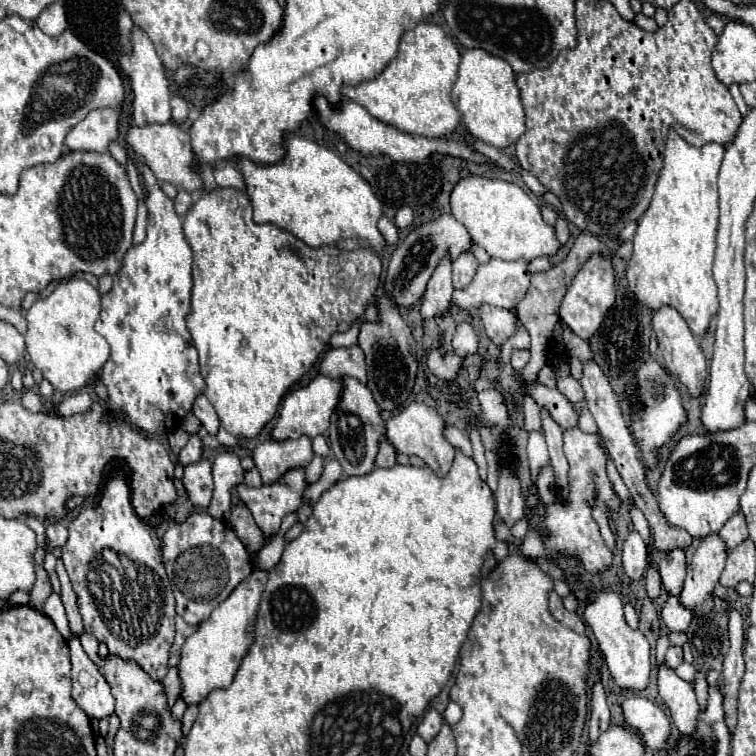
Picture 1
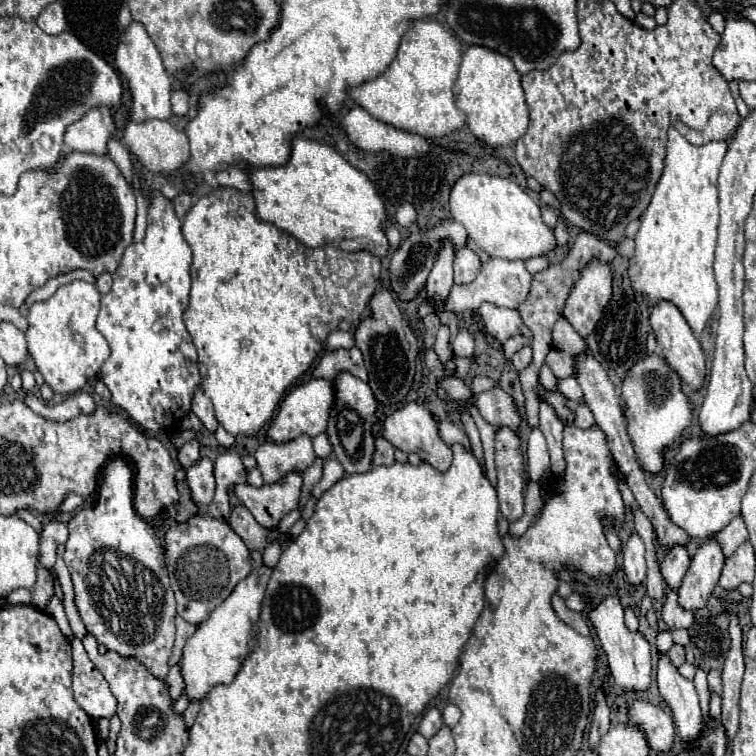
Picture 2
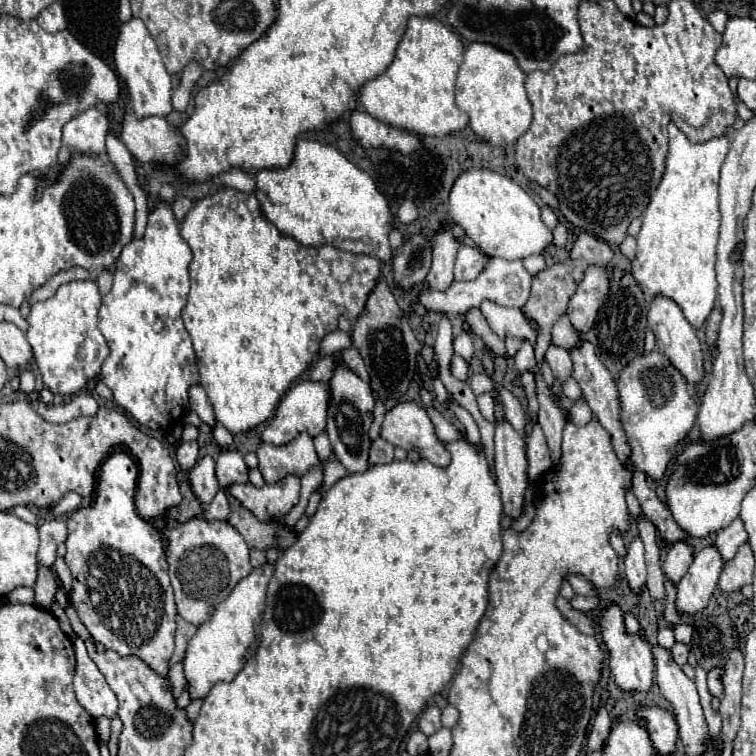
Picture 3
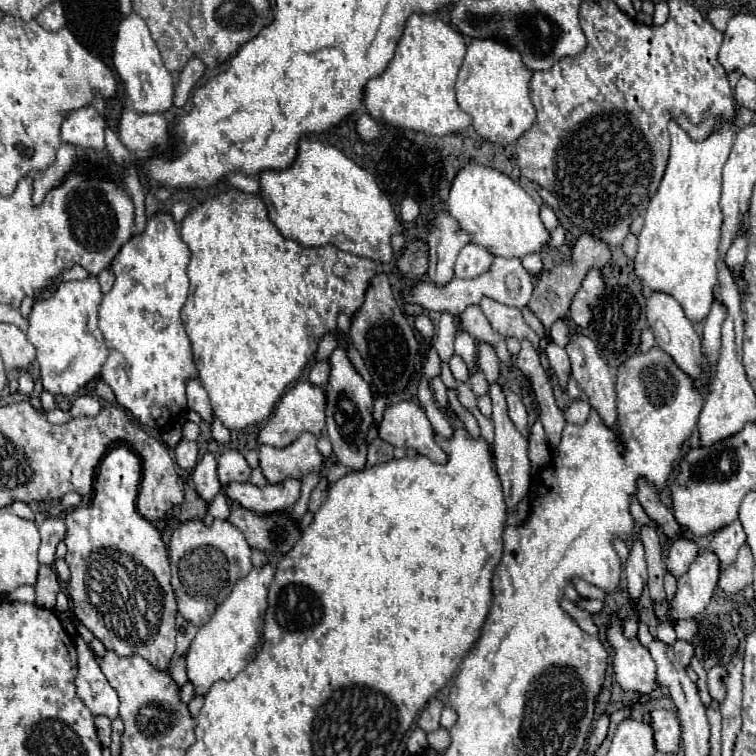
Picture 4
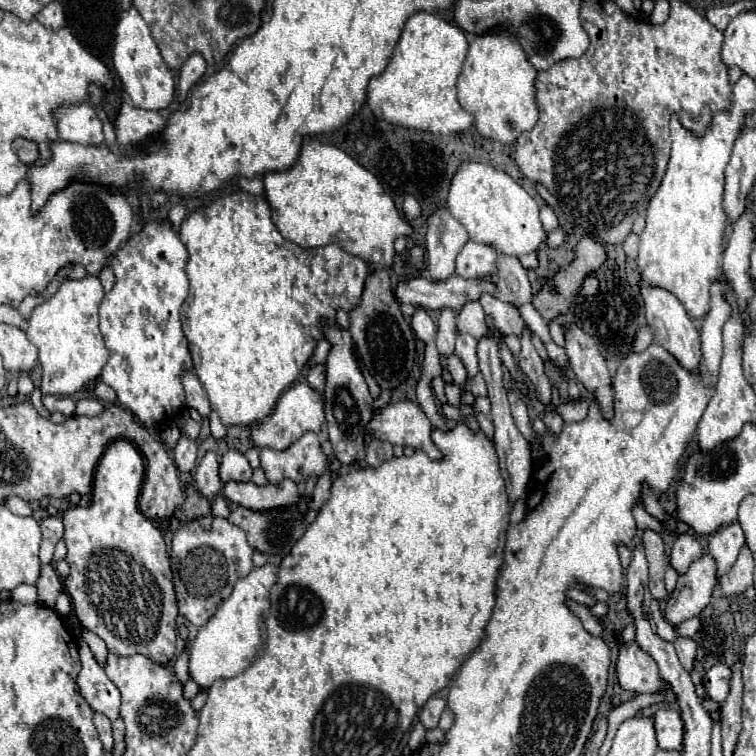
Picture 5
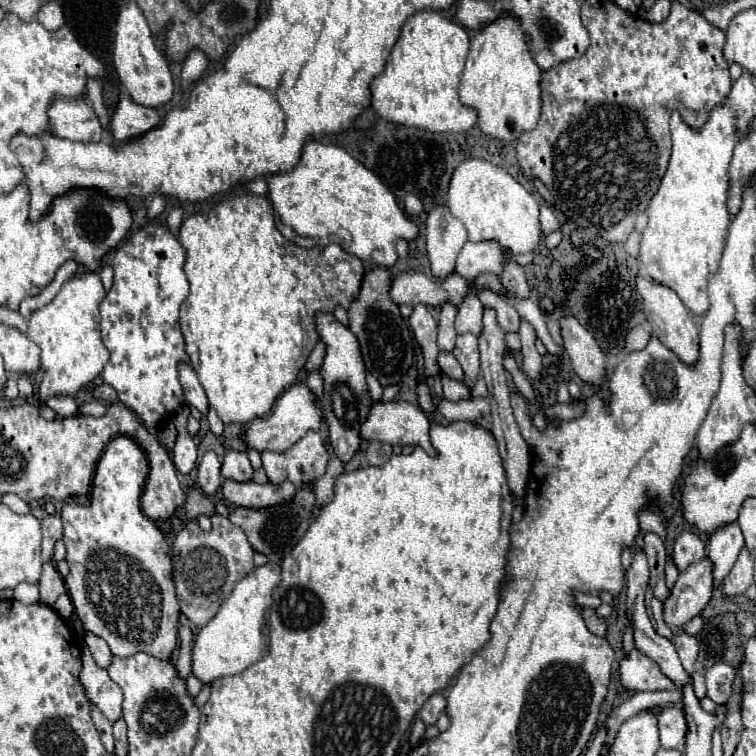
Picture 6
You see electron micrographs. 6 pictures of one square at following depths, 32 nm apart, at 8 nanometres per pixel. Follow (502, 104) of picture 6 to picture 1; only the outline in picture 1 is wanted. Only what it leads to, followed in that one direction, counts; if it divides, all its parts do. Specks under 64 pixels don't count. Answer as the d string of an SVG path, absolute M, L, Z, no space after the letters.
M466 50L462 54L458 80L452 88L452 104L458 108L466 130L474 138L494 148L508 148L526 130L522 102L514 84L514 70L508 66L508 62L484 50Z

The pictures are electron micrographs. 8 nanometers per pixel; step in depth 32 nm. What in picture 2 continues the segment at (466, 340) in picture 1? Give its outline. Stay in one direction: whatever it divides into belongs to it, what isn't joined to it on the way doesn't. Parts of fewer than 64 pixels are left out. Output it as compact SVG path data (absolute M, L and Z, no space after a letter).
M460 328L458 334L456 334L456 338L452 340L454 354L456 354L456 356L472 356L472 354L474 354L474 346L476 346L474 334L472 334L470 330Z

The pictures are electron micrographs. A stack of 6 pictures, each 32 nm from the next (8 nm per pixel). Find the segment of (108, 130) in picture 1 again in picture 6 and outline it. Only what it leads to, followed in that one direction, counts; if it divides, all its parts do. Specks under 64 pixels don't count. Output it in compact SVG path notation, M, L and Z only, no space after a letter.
M56 100L50 106L48 116L58 138L84 144L102 140L100 120L84 100Z

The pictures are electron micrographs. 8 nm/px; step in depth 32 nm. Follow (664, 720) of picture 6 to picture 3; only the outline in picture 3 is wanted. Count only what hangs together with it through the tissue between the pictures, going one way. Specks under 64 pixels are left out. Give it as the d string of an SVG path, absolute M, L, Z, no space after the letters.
M640 704L636 710L636 716L642 720L644 728L648 730L656 752L660 752L660 754L674 752L674 744L678 738L678 726L670 712L656 708L656 706Z

